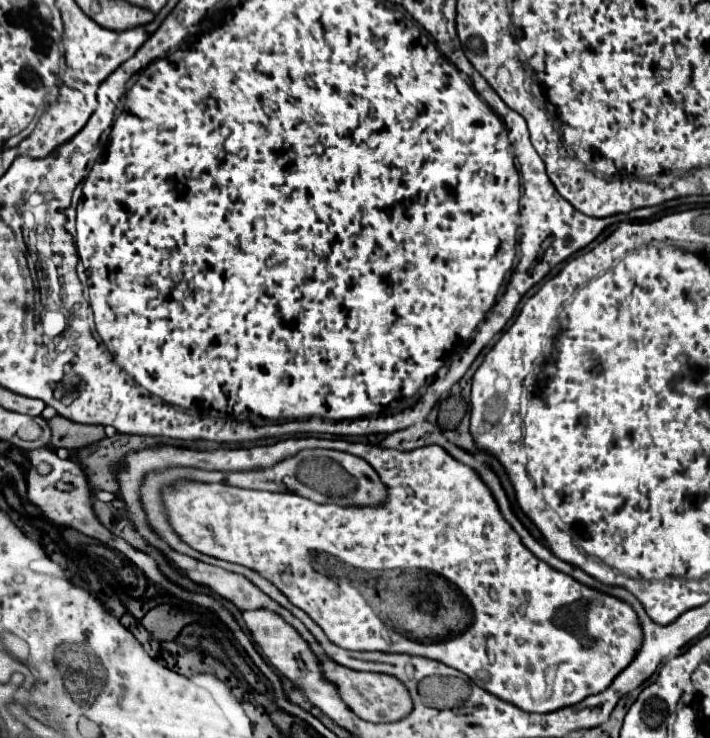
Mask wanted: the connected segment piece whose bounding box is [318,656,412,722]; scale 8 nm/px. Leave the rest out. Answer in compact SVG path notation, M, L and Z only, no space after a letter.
M318 658L322 676L336 684L340 698L344 700L344 704L362 720L366 722L396 722L402 720L404 716L408 716L408 712L412 710L412 700L408 696L408 690L404 688L404 684L400 684L400 680L392 680L392 676L386 674L372 674L372 672L356 672L350 668L344 668L328 658Z

